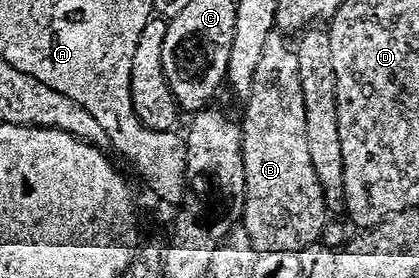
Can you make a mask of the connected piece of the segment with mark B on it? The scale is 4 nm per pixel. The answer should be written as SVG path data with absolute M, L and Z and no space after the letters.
M280 32L272 33L266 40L252 91L243 106L244 118L240 128L244 165L242 224L246 232L250 232L250 240L258 252L299 252L321 237L326 207L318 172L314 172L314 160L310 160L298 56Z

